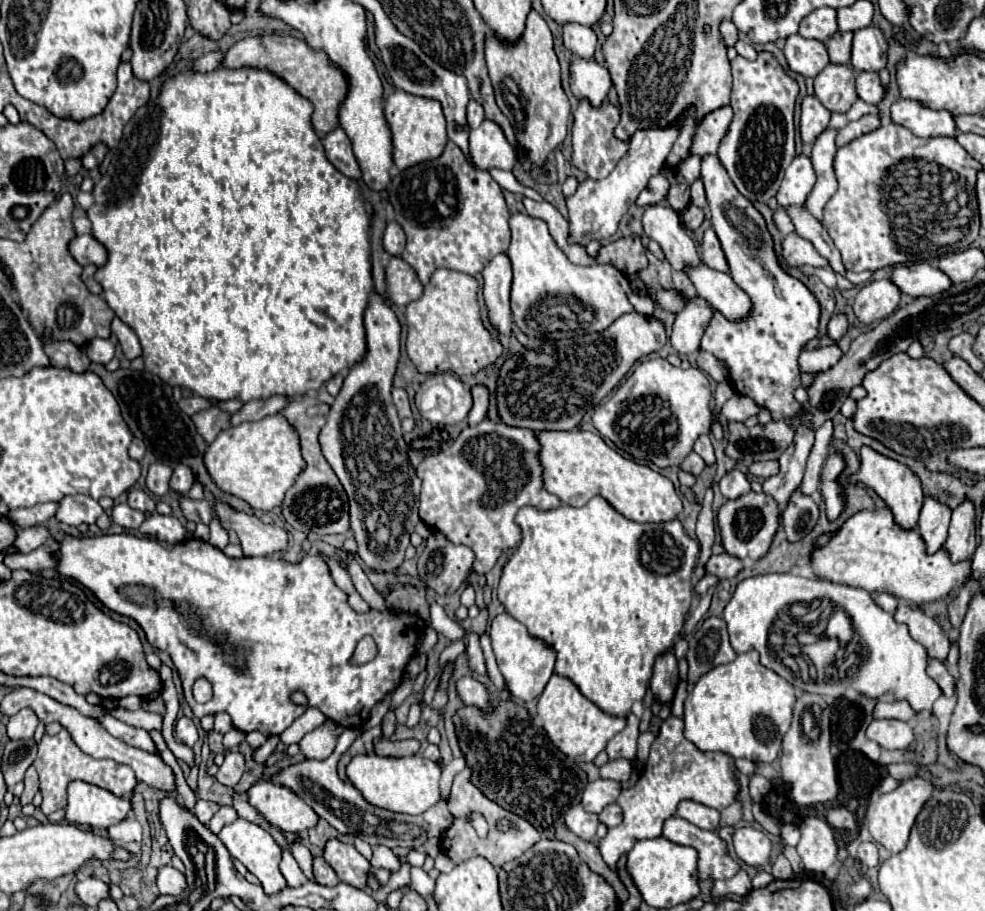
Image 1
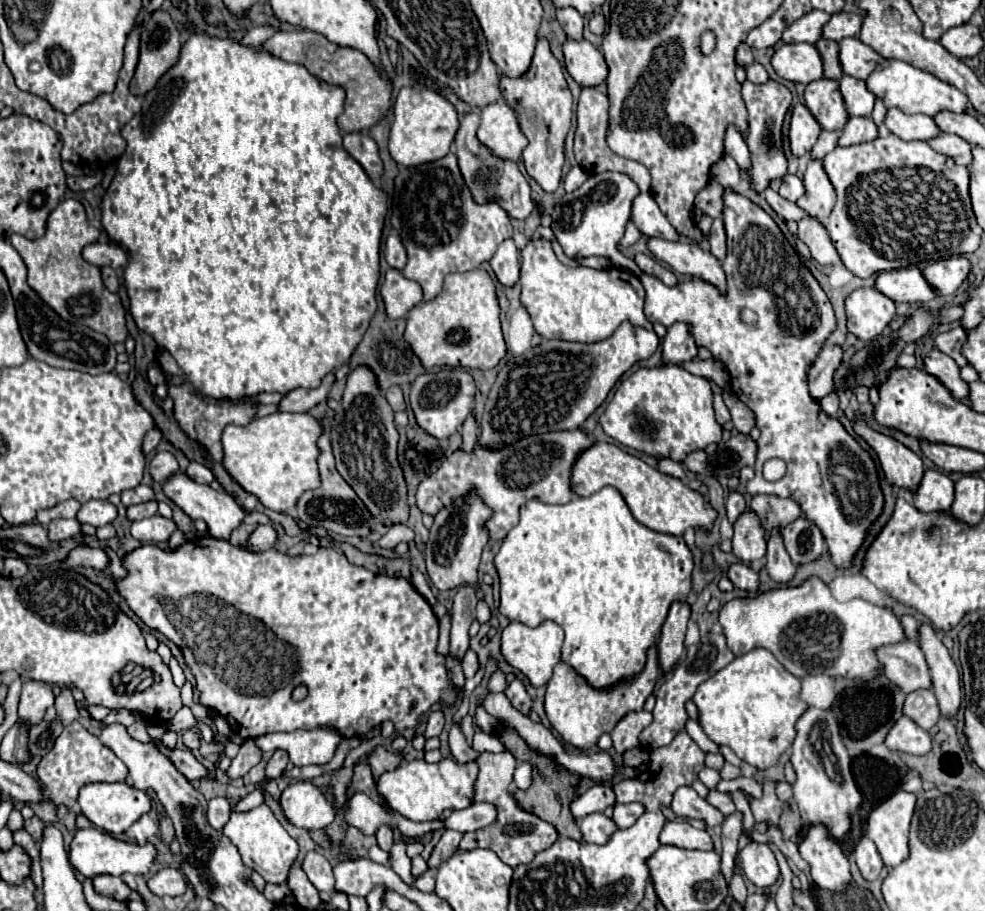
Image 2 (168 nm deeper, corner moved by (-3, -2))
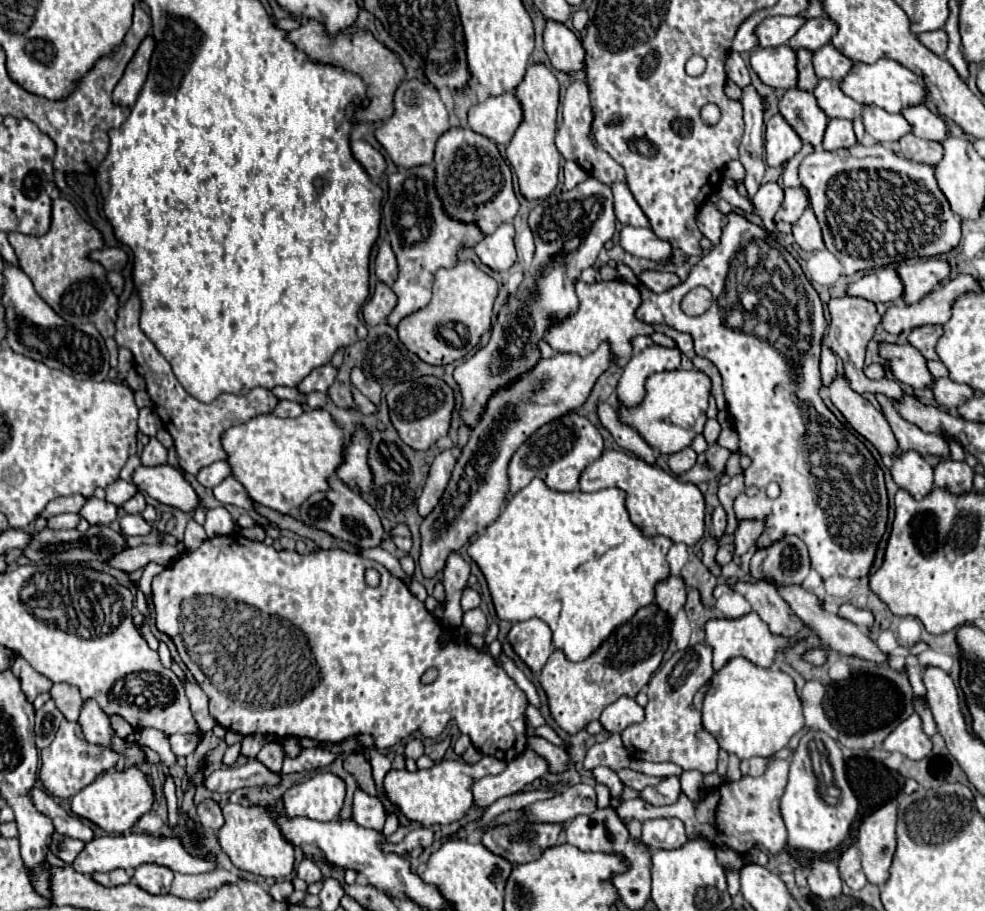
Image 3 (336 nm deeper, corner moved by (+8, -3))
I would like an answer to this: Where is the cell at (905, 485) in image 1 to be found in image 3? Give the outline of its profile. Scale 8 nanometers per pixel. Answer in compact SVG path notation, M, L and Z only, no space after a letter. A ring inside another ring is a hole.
M838 373L826 389L834 407L862 437L866 437L880 453L896 455L896 437L892 435L888 421L884 419L884 415L880 415L878 409L872 407L868 399L852 391L850 381L844 373Z

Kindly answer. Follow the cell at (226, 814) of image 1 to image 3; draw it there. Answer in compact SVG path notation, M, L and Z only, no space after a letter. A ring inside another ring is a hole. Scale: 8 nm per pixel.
M272 741L272 743L266 743L262 749L260 749L260 753L258 753L258 757L256 757L260 763L264 763L268 769L272 769L272 771L280 771L282 769L282 759L284 759L284 749L280 747L280 743L278 741Z

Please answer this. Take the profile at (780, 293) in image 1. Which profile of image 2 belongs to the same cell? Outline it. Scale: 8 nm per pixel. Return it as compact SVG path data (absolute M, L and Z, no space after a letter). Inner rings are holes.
M725 190L723 224L727 232L727 258L723 262L723 270L727 274L727 300L715 290L715 286L703 280L687 280L675 286L665 286L659 278L643 274L641 284L647 292L645 314L651 322L661 322L665 328L675 322L693 324L697 346L707 348L713 358L727 368L731 376L731 390L739 392L735 396L755 412L757 428L761 430L757 440L759 454L755 464L755 478L747 482L747 492L751 496L775 494L781 498L797 500L801 504L803 516L811 518L825 536L835 566L845 568L861 546L865 530L881 514L883 494L879 488L877 468L869 452L863 450L845 432L837 418L825 416L807 390L807 370L827 336L835 330L835 314L831 302L813 274L801 264L799 256L785 240L775 220L761 206L733 190ZM771 458L781 458L787 464L787 474L779 482L767 482L763 478L761 468Z

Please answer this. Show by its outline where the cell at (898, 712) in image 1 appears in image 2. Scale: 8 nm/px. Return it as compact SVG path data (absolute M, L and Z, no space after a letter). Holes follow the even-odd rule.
M917 690L905 698L903 714L923 730L929 730L931 726L935 726L941 712L937 706L937 698L931 690Z

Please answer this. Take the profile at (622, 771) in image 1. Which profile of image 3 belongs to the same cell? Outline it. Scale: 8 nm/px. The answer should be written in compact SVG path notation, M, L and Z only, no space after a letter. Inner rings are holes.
M530 737L528 739L528 747L532 747L532 751L536 751L540 757L548 759L548 765L550 765L552 773L564 771L566 765L568 765L568 761L570 761L568 751L564 751L562 747L556 747L552 743L548 743L542 737Z

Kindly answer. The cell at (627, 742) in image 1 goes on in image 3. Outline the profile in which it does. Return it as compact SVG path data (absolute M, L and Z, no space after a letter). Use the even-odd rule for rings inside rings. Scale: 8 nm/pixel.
M620 697L612 705L608 705L600 715L600 723L610 733L622 731L624 727L640 721L644 721L644 709L632 697Z

